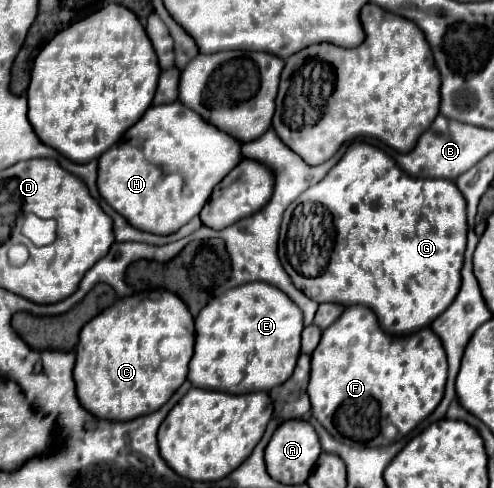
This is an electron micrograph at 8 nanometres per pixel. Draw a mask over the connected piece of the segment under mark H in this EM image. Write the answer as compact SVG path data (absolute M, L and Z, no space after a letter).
M172 102L172 104L160 104L160 106L150 106L144 116L132 126L126 130L126 134L120 138L120 142L116 142L110 150L106 150L100 158L98 158L98 190L100 194L108 200L108 204L118 212L122 214L134 228L140 228L140 230L146 230L146 232L152 232L152 234L172 234L176 232L178 228L182 228L186 222L190 222L194 216L200 214L202 206L206 204L206 200L210 198L214 186L242 160L242 142L240 140L234 140L234 136L226 136L220 128L214 128L210 124L206 124L206 120L202 120L202 116L198 116L192 108L186 108L182 106L182 102Z

